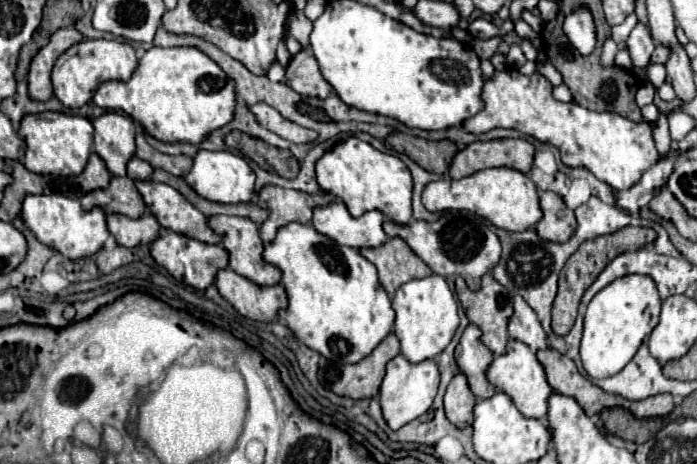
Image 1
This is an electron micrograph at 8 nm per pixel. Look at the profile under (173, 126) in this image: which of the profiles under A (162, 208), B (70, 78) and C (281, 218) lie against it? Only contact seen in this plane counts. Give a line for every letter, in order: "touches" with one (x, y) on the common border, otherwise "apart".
A: apart
B: touches (117, 79)
C: apart

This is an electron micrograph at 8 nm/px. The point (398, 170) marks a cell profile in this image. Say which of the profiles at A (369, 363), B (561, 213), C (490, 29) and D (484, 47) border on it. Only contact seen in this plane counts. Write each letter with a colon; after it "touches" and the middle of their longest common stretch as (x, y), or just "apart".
A: apart
B: apart
C: apart
D: apart

